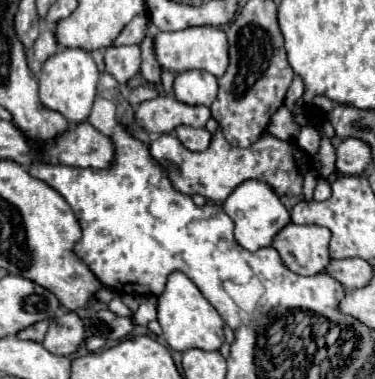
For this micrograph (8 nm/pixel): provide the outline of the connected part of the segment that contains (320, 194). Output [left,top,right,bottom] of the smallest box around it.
[314,178,332,200]

